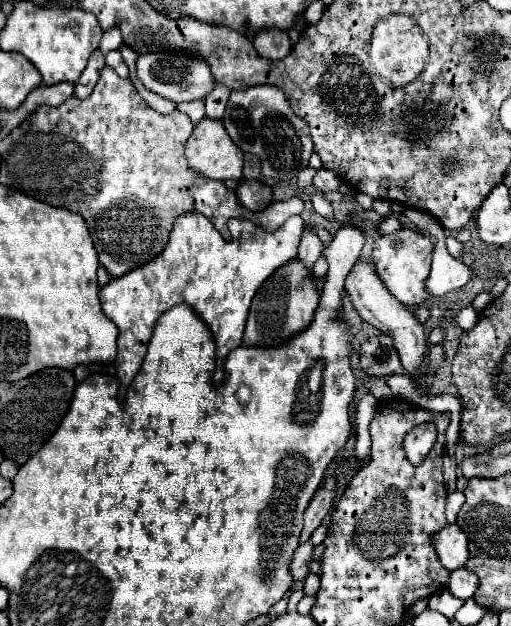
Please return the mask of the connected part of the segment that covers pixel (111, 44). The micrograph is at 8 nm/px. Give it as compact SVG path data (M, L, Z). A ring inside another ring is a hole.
M118 26L108 28L108 30L104 32L104 36L102 36L102 42L100 42L102 52L106 54L106 52L116 50L116 48L120 48L120 46L122 46L122 32L120 32L120 28L118 28Z

